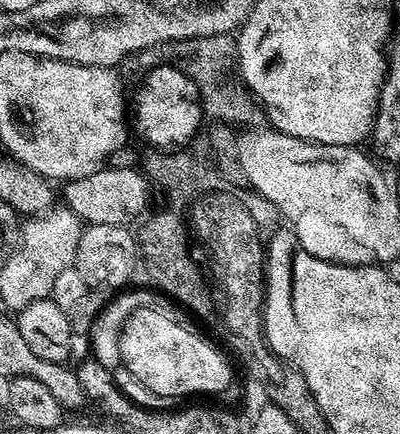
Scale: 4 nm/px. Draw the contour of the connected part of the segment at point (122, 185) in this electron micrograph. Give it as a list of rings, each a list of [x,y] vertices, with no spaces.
[[[104,166],[86,177],[68,181],[64,185],[65,200],[63,200],[63,204],[86,225],[120,224],[129,226],[132,225],[133,219],[136,221],[146,211],[144,208],[149,204],[148,182],[150,183],[144,171],[136,172],[133,168]]]

